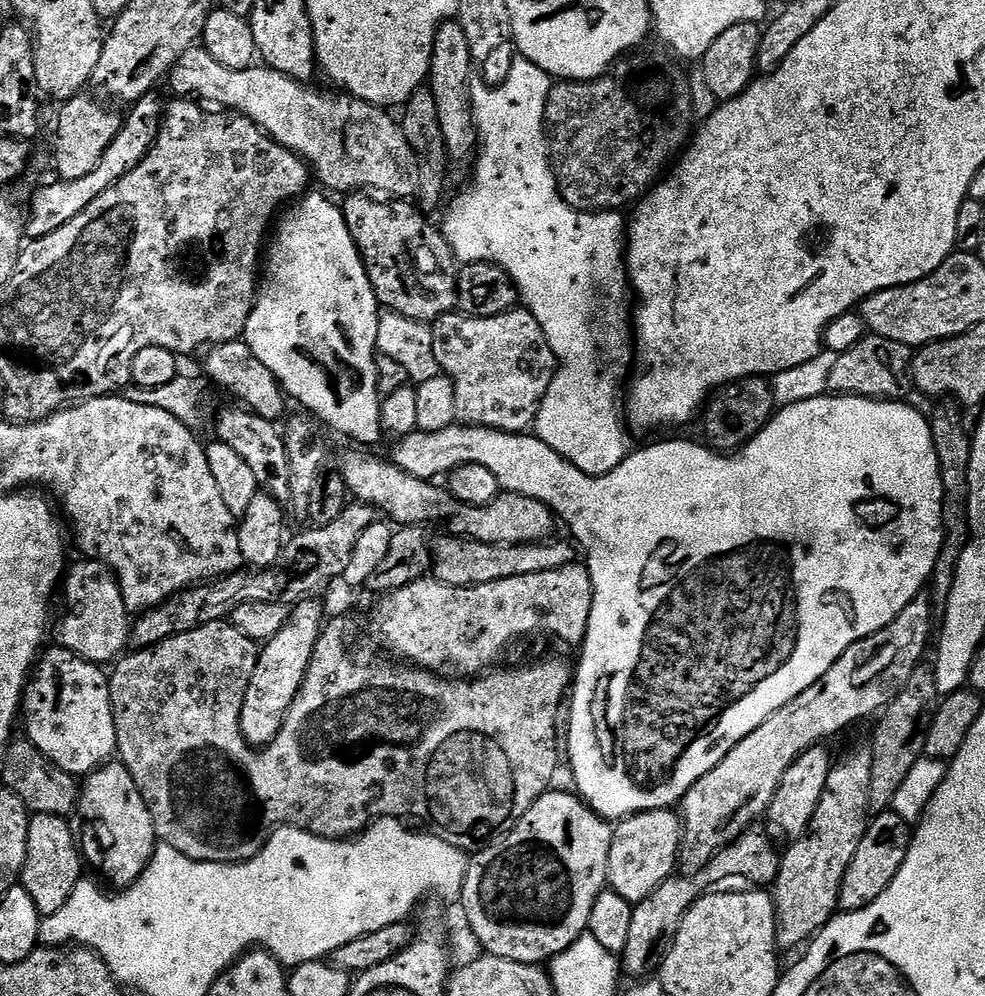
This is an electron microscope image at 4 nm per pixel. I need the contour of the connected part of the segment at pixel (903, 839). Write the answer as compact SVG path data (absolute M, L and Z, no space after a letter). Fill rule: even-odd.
M886 811L871 817L866 834L858 846L858 854L854 854L854 862L850 862L850 870L840 891L840 912L853 912L870 906L894 882L898 870L902 870L902 862L906 862L906 854L912 845L913 829L894 811Z

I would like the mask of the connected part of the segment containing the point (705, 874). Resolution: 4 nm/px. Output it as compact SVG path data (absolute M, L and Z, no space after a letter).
M756 831L743 832L733 844L726 846L699 872L691 873L691 875L673 874L669 880L662 882L662 886L658 886L658 890L654 890L654 894L650 894L650 898L646 898L633 907L632 917L630 918L630 938L626 941L626 950L622 954L622 968L627 975L629 972L630 975L636 976L632 978L644 978L655 973L663 965L664 957L667 956L669 948L672 947L672 939L678 934L678 926L682 922L682 918L688 913L693 902L705 895L713 886L723 885L720 884L723 880L749 880L752 883L749 885L752 886L775 885L780 869L781 849L776 849L775 842L766 833Z

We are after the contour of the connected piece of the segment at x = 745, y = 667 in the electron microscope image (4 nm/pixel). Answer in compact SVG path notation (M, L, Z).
M825 394L818 398L810 398L806 402L783 405L773 415L772 419L768 421L767 426L755 438L748 441L742 450L733 451L731 454L721 454L711 447L708 447L709 449L703 448L702 445L695 444L692 440L664 440L661 444L652 444L649 448L640 448L637 452L636 449L629 451L627 458L617 468L607 472L605 476L587 476L585 472L578 470L578 466L574 466L569 460L562 458L562 454L558 454L558 450L550 450L550 446L546 446L546 442L542 442L534 434L499 432L486 426L474 426L473 424L462 424L459 422L446 426L444 430L438 430L437 432L421 432L417 430L409 433L408 436L399 437L395 441L396 445L392 448L390 460L391 463L397 464L402 470L406 470L408 474L414 474L416 478L422 478L429 482L435 481L437 479L435 476L440 476L440 478L447 477L448 473L456 468L460 468L464 464L486 466L486 470L490 470L490 474L494 474L498 486L504 492L513 492L514 494L522 494L526 498L534 498L548 508L551 508L555 519L559 523L561 520L572 531L570 533L571 539L578 545L579 551L583 555L584 552L588 555L586 567L594 586L594 602L590 610L590 622L586 630L586 638L582 645L584 653L580 656L580 665L577 663L574 668L574 683L570 689L570 703L566 708L566 724L568 720L566 764L568 760L569 766L572 767L572 776L576 779L577 789L575 788L575 791L580 799L585 804L591 806L605 820L619 822L625 820L627 816L633 816L646 810L672 808L679 805L683 801L684 795L690 790L690 786L694 786L694 782L698 782L706 774L710 774L710 770L714 770L714 766L718 766L718 762L722 762L722 758L726 758L726 754L730 754L730 750L734 750L734 746L738 746L738 742L742 742L742 738L746 738L746 734L758 730L758 726L762 726L762 722L766 722L766 718L770 718L770 714L782 710L782 706L786 706L786 702L798 698L798 694L802 694L802 690L814 686L814 682L818 682L818 678L822 678L826 674L826 670L830 670L830 666L834 666L834 662L838 662L838 658L842 658L842 654L850 646L860 639L865 639L882 630L888 623L894 622L902 610L905 610L907 604L915 596L919 596L925 591L924 584L926 588L926 585L931 581L932 573L935 572L936 563L940 557L940 551L944 549L944 537L946 535L944 519L942 518L944 491L942 490L938 454L934 450L934 438L932 437L932 426L929 417L925 413L923 416L918 409L911 408L908 404L910 403L901 402L899 399L886 400L872 399L866 396Z

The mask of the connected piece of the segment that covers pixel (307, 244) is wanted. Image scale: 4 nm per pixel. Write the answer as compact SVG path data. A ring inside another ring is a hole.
M309 191L283 213L284 221L282 216L280 229L279 224L275 229L276 241L266 252L256 303L252 305L242 339L254 350L258 362L276 375L281 389L304 407L301 409L305 413L315 416L321 425L329 424L334 431L357 440L360 443L357 445L372 446L368 444L376 444L382 437L382 393L376 377L376 339L382 306L370 286L341 205L327 200L325 193L320 192Z

